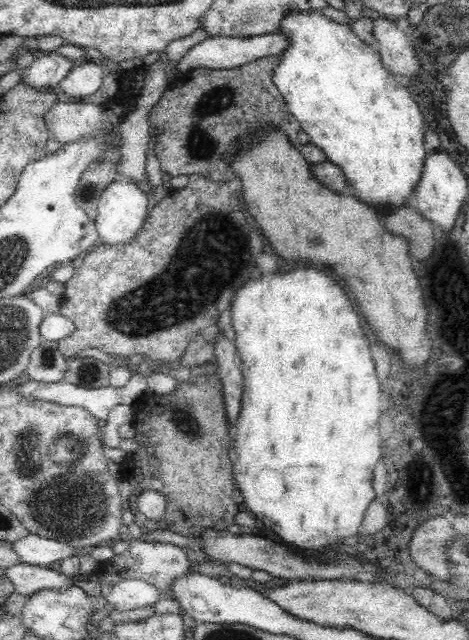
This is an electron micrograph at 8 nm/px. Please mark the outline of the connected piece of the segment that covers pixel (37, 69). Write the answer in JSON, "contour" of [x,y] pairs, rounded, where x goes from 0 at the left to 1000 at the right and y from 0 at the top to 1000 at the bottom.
{"contour":[[[119,83],[85,84],[47,111],[47,130],[62,130],[77,139],[111,138],[128,131],[154,111],[162,98]]]}

